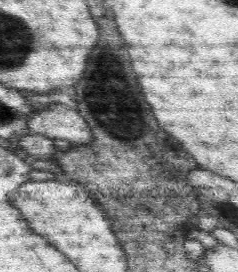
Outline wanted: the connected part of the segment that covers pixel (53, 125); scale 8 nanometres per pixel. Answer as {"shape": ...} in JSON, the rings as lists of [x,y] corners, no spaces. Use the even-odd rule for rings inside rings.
{"shape":[[[51,103],[43,110],[36,110],[27,124],[32,134],[41,134],[49,139],[66,139],[75,144],[93,141],[93,132],[85,118],[62,103]]]}

